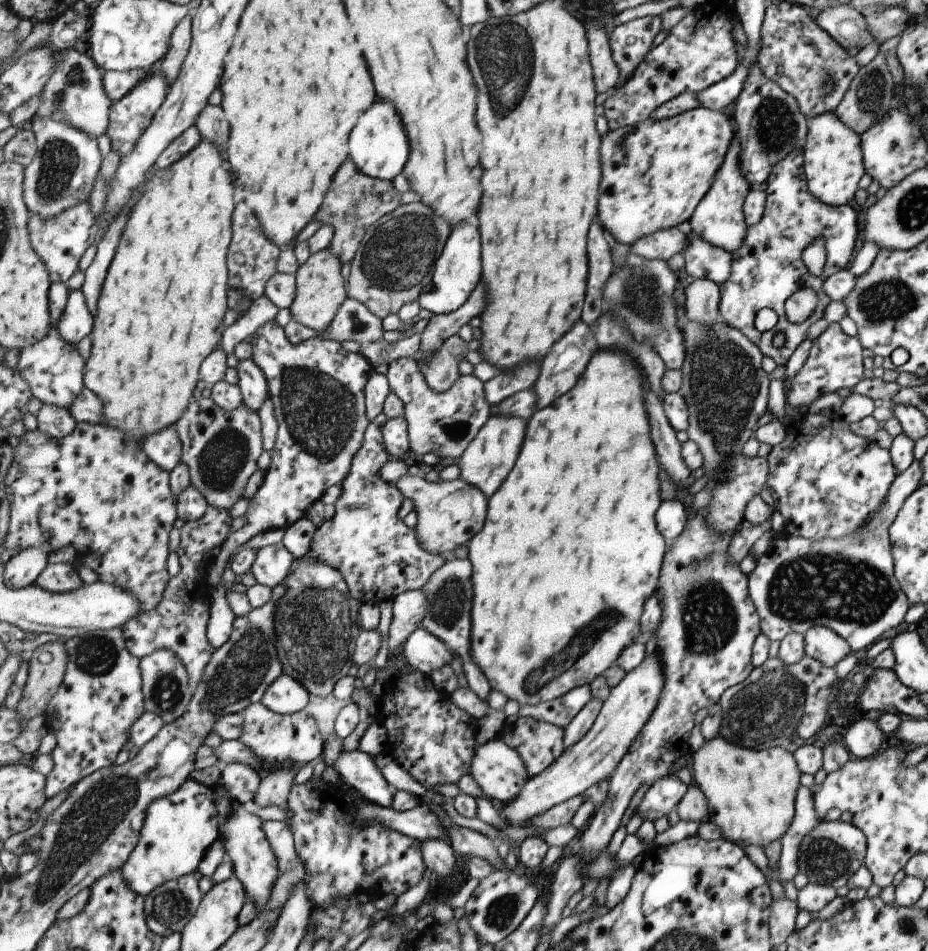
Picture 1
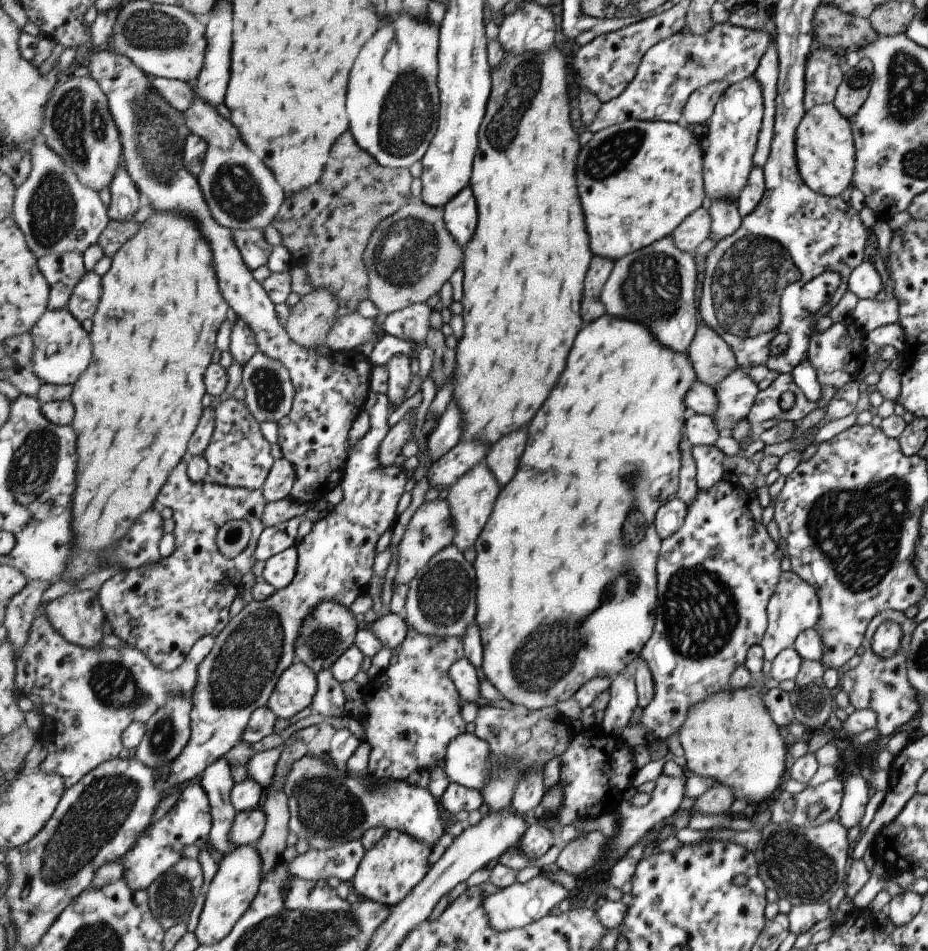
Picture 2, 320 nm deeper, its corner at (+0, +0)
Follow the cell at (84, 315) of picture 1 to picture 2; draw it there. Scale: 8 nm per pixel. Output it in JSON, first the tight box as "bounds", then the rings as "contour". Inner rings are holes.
{"bounds":[67,268,104,321],"contour":[[[94,268],[86,271],[72,294],[67,308],[81,321],[92,319],[97,312],[103,294],[104,276]]]}

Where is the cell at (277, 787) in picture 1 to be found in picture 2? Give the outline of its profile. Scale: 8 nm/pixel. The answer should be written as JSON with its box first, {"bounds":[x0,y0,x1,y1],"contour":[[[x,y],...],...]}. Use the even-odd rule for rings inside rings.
{"bounds":[229,806,266,847],"contour":[[[262,806],[238,812],[229,833],[230,841],[235,847],[255,846],[264,835],[266,822]]]}

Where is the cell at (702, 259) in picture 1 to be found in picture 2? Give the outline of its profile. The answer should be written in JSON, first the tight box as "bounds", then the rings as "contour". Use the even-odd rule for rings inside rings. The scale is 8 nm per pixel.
{"bounds":[711,198,741,242],"contour":[[[716,198],[711,202],[712,236],[717,242],[733,234],[740,225],[741,216],[735,199]]]}

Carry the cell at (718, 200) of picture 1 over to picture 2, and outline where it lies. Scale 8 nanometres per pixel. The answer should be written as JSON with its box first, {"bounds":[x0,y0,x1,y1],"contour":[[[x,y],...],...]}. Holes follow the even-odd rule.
{"bounds":[704,76,763,201],"contour":[[[754,76],[730,84],[716,104],[714,115],[707,123],[704,158],[706,194],[712,201],[716,198],[736,200],[747,184],[756,141],[763,127],[763,110],[763,88]]]}

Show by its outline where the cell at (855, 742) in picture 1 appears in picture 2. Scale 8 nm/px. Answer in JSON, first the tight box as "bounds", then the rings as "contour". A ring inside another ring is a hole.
{"bounds":[837,775,871,830],"contour":[[[851,775],[842,784],[842,797],[837,816],[839,822],[848,830],[858,824],[863,816],[865,804],[871,796],[871,789],[864,775]]]}

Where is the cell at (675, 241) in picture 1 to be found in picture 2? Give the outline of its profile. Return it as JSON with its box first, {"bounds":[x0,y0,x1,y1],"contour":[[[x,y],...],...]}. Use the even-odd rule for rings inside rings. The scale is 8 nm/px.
{"bounds":[671,207,712,254],"contour":[[[701,207],[696,210],[676,228],[671,236],[682,251],[694,254],[712,236],[710,209]]]}

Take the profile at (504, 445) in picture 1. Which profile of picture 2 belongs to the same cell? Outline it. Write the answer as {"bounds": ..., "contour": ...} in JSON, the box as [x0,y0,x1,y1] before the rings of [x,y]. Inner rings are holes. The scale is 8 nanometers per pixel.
{"bounds":[447,462,502,552],"contour":[[[487,462],[477,463],[469,472],[466,472],[448,491],[447,500],[452,512],[454,527],[456,530],[453,537],[453,544],[463,552],[476,545],[485,525],[492,517],[497,498],[500,497],[502,488],[499,488],[499,481],[495,478],[492,469]]]}

